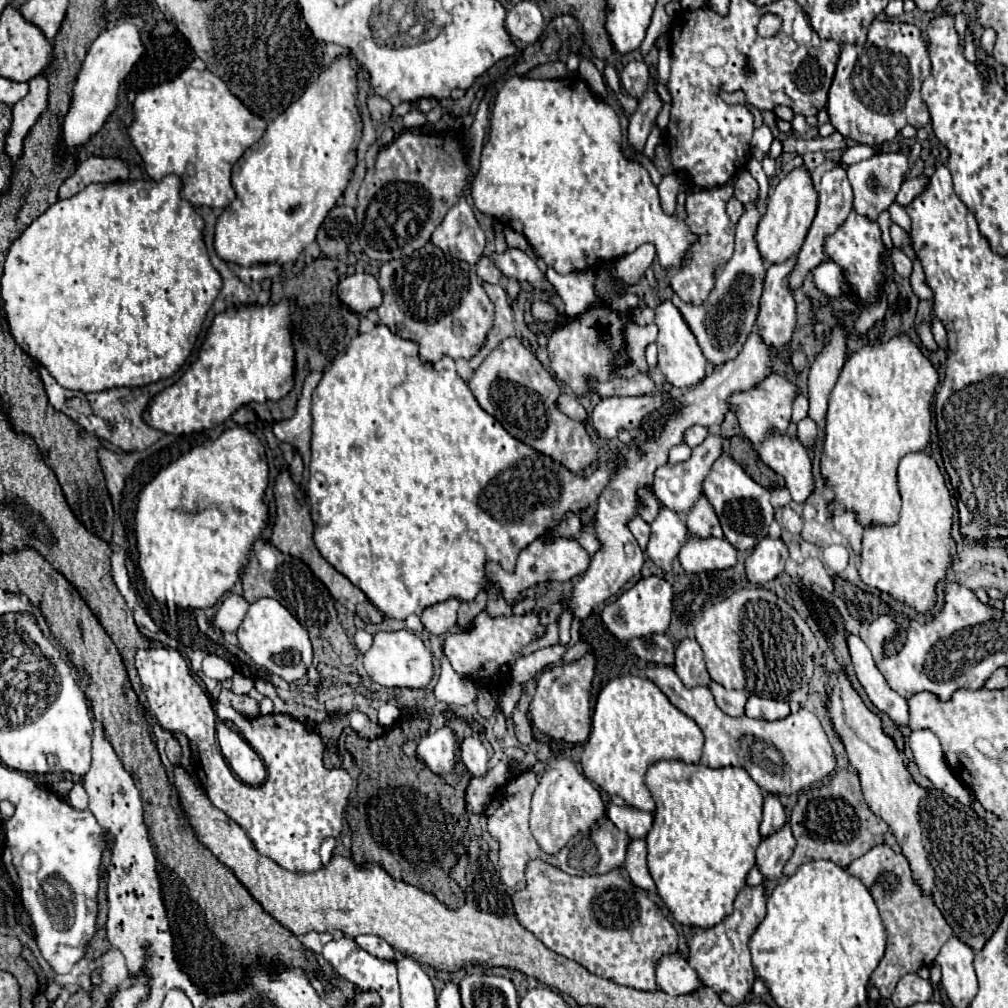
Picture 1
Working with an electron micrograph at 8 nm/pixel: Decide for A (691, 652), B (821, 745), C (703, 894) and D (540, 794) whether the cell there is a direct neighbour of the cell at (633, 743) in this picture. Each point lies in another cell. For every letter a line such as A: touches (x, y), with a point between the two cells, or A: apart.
A: apart
B: touches (677, 708)
C: touches (652, 765)
D: touches (588, 778)

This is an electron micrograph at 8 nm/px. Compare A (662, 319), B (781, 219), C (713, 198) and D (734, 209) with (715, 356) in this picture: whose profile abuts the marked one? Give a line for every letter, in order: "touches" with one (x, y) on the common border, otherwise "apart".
A: touches (692, 333)
B: touches (756, 243)
C: touches (715, 275)
D: touches (742, 214)

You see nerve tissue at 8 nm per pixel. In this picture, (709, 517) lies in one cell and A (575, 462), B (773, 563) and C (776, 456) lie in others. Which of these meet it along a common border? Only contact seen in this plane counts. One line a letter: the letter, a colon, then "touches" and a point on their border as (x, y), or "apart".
A: apart
B: apart
C: apart

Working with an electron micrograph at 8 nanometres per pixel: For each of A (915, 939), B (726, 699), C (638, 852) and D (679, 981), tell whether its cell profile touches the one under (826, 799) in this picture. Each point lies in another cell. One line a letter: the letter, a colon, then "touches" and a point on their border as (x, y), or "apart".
A: touches (864, 854)
B: apart
C: apart
D: apart

